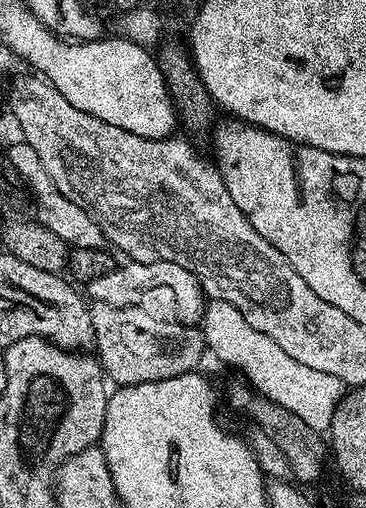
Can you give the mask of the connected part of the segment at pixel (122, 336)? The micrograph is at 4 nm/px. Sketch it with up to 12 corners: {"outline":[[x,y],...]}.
{"outline":[[91,306],[95,352],[117,386],[177,377],[204,334],[141,309]]}

